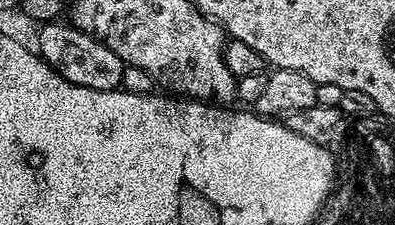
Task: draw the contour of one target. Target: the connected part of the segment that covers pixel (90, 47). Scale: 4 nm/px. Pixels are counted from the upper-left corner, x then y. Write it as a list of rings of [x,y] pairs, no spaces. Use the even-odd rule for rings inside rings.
[[[55,20],[45,23],[38,34],[38,46],[36,53],[40,55],[48,65],[64,80],[76,84],[80,88],[92,88],[93,90],[116,90],[122,85],[122,70],[124,63],[112,48],[108,48],[95,38],[93,34],[86,34],[78,30],[66,20]]]

